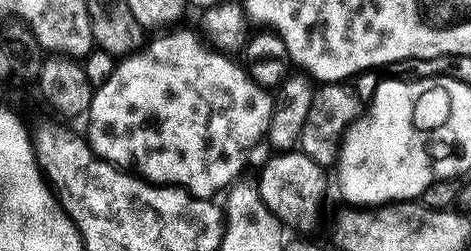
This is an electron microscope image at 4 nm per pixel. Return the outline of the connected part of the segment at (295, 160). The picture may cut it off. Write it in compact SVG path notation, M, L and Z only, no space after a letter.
M291 150L274 157L262 168L262 177L256 180L258 193L262 200L276 214L287 229L295 228L295 233L308 234L318 224L318 215L322 212L322 203L326 200L326 172L323 165L318 164L301 150Z

